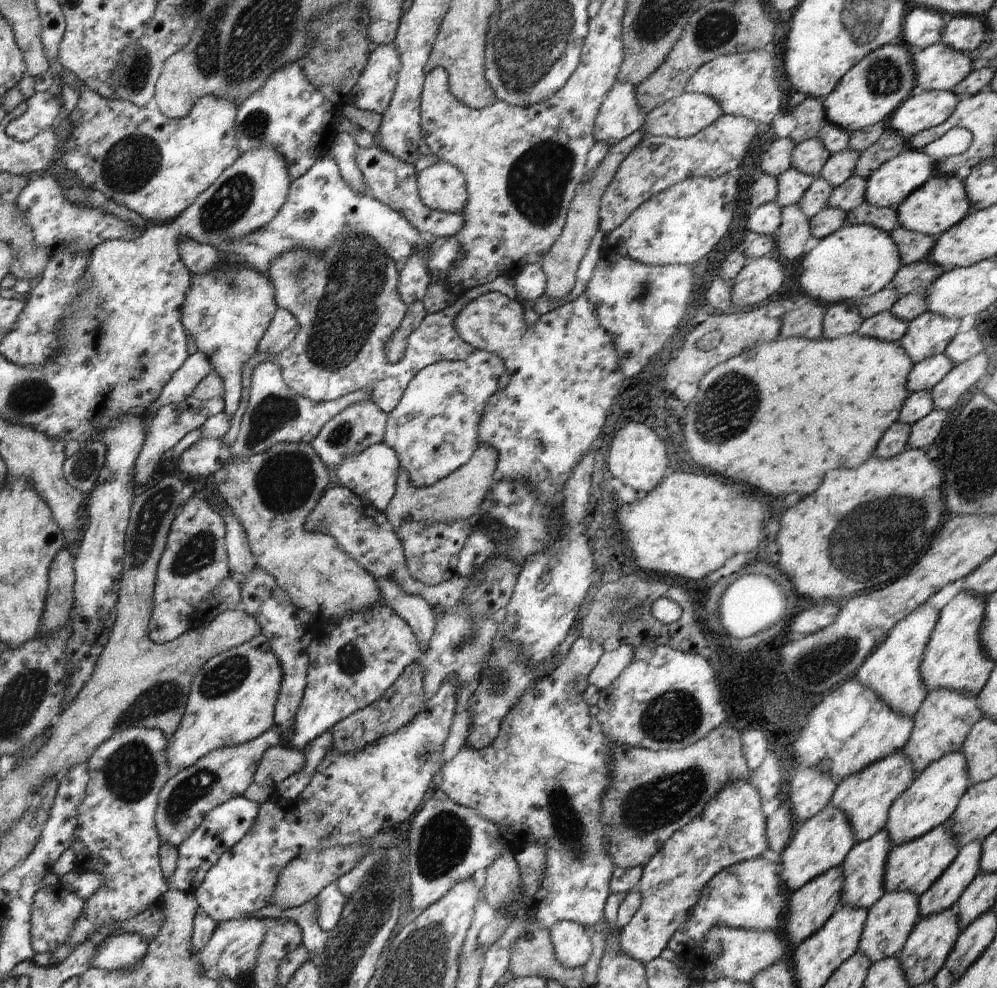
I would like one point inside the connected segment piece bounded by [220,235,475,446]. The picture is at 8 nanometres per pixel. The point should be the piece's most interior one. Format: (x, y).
(347, 303)

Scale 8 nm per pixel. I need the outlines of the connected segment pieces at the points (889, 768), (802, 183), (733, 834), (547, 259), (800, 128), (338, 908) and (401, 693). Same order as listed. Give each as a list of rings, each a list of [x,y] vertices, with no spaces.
[[[902,748],[840,781],[828,805],[839,808],[846,815],[855,842],[861,843],[885,828],[889,808],[916,776],[913,764],[907,759]]]
[[[794,167],[788,168],[777,176],[778,194],[775,202],[781,208],[798,205],[805,190],[812,184],[815,177],[797,171]]]
[[[737,780],[731,783],[726,783],[716,795],[714,795],[705,806],[705,810],[702,811],[698,816],[695,816],[686,826],[683,826],[680,830],[677,830],[665,843],[664,846],[656,851],[656,854],[648,861],[648,864],[643,866],[643,873],[638,882],[639,893],[641,894],[642,904],[638,909],[638,912],[630,919],[630,922],[620,930],[621,949],[633,959],[639,960],[640,962],[647,963],[660,956],[660,953],[664,948],[667,948],[668,941],[672,938],[672,935],[683,928],[686,921],[692,916],[692,909],[702,892],[704,885],[717,873],[733,864],[747,861],[756,857],[770,857],[769,846],[767,843],[767,816],[768,809],[762,805],[761,798],[759,797],[758,791],[755,789],[753,783],[743,780]]]
[[[641,130],[633,132],[630,136],[614,143],[607,150],[605,157],[600,160],[589,173],[584,175],[584,180],[576,188],[571,200],[563,231],[552,248],[543,256],[540,266],[546,275],[545,294],[549,299],[560,300],[567,297],[574,288],[578,267],[583,256],[589,249],[591,240],[599,229],[599,204],[605,188],[616,174],[620,164],[628,153],[646,136]]]
[[[806,97],[790,114],[797,120],[797,127],[790,133],[795,144],[800,144],[817,136],[826,121],[823,99]]]
[[[336,883],[329,884],[318,896],[315,896],[317,923],[323,931],[329,932],[336,928],[346,899]]]
[[[409,664],[398,680],[384,692],[384,696],[381,696],[380,700],[374,701],[329,728],[330,734],[333,736],[332,748],[341,753],[355,753],[376,742],[379,738],[391,735],[406,726],[422,710],[423,680],[421,664]]]

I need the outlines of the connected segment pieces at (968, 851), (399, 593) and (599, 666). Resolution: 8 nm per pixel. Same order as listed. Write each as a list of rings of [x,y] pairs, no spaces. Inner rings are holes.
[[[974,841],[960,847],[956,858],[944,874],[919,896],[920,919],[937,915],[957,904],[979,871],[981,842]]]
[[[380,577],[376,582],[382,602],[408,623],[419,640],[422,655],[427,654],[428,641],[433,637],[437,621],[433,608],[424,597],[408,594],[396,579]]]
[[[622,645],[613,651],[604,651],[592,672],[588,675],[588,684],[594,684],[599,689],[608,688],[620,672],[632,660],[633,646]]]

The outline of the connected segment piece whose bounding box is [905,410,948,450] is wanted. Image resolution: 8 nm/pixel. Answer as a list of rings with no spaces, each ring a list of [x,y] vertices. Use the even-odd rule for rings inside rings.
[[[933,410],[930,414],[927,414],[924,418],[915,422],[911,426],[909,437],[905,442],[905,446],[908,449],[923,449],[929,447],[942,430],[944,422],[946,422],[946,415],[948,411]]]

